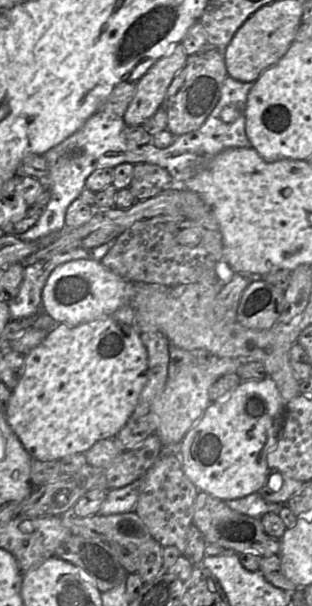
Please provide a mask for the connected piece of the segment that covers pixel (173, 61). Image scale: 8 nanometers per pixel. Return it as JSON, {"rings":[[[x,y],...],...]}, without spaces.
{"rings":[[[178,43],[136,83],[135,95],[123,116],[127,126],[142,125],[155,114],[164,103],[168,87],[187,58],[182,43]]]}

